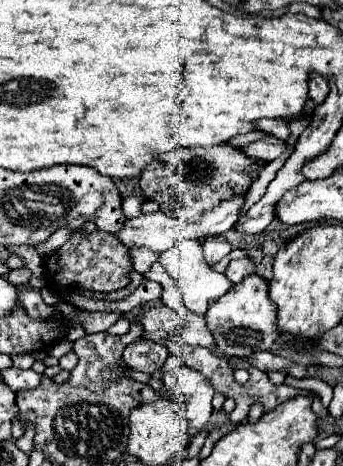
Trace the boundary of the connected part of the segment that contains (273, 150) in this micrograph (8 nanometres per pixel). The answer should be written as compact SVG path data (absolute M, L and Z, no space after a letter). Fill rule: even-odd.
M274 136L264 138L264 140L258 140L258 142L252 142L252 144L246 146L246 152L248 152L250 156L254 156L254 158L258 158L258 160L264 160L264 162L266 162L266 160L268 160L268 162L276 160L276 158L282 156L286 150L288 150L286 140L280 140L280 138L274 138Z

